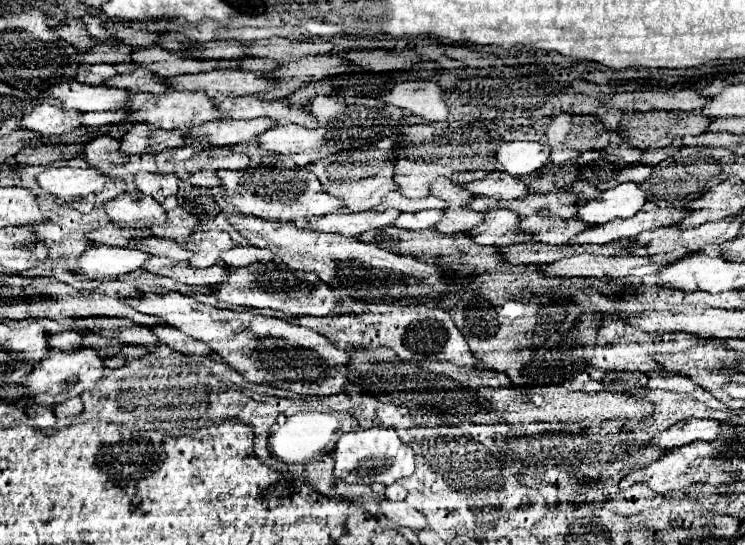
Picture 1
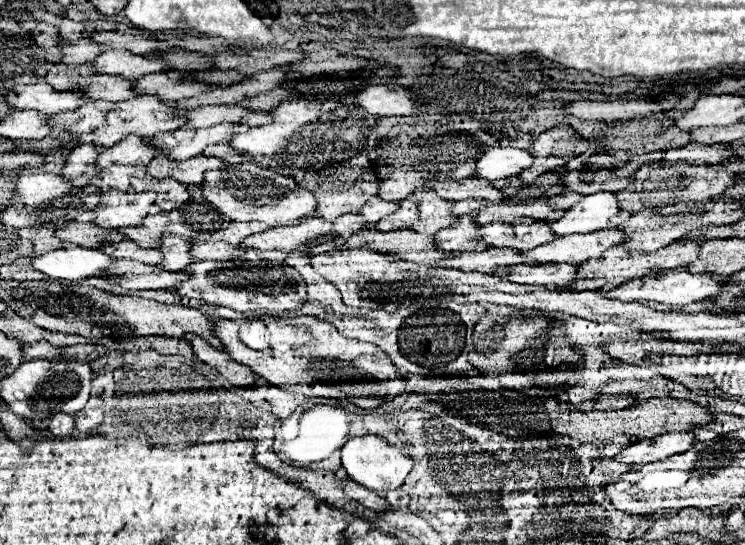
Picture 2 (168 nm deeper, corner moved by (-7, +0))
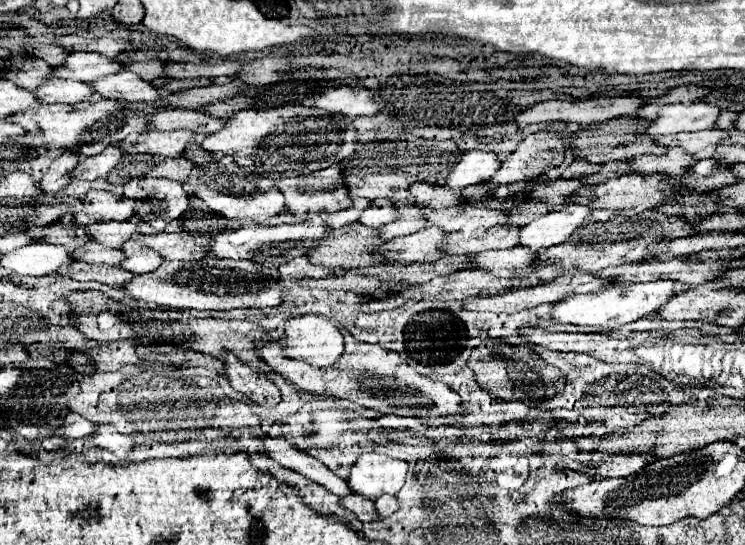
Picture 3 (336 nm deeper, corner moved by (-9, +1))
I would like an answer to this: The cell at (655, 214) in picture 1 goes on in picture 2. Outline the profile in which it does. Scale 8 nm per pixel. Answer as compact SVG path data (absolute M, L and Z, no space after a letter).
M602 230L594 234L572 234L556 238L550 244L542 244L536 250L524 254L528 264L584 264L590 258L598 258L610 246L616 246L626 236L620 230Z

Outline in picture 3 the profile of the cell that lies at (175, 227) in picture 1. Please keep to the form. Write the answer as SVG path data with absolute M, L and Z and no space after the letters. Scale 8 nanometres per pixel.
M106 221L106 223L96 223L86 229L96 241L120 249L122 243L130 241L134 233L138 231L138 223L132 221Z

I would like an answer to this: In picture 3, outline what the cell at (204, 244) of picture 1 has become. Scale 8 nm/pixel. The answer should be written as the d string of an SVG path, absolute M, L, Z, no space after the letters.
M128 241L124 243L122 249L126 251L126 261L122 265L122 269L126 271L150 273L150 271L156 271L164 263L164 257L158 251L146 245L138 245L138 241Z

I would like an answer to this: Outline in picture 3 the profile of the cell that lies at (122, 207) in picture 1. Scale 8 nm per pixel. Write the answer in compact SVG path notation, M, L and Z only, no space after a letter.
M92 189L84 195L84 209L74 215L76 225L92 225L98 221L124 221L134 215L134 199L114 195L110 191Z

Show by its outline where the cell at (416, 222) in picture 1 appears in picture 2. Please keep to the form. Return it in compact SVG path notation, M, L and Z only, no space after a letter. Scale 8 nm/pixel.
M404 200L404 202L400 202L400 208L398 208L394 214L390 214L390 216L382 218L380 222L376 222L374 228L376 228L376 230L410 228L410 224L416 222L416 220L418 220L418 210L416 210L416 206L410 204L408 200Z

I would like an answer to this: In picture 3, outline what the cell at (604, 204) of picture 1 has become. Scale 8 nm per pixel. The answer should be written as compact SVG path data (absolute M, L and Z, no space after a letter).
M568 203L564 207L556 207L548 215L534 219L524 225L520 231L520 245L530 247L532 251L558 245L568 239L584 221L592 215L592 209L578 203Z

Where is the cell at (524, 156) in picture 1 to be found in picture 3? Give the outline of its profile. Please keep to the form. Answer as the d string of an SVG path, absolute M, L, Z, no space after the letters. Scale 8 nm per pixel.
M466 151L446 179L446 187L462 189L468 185L484 183L496 175L500 163L500 157L492 151Z

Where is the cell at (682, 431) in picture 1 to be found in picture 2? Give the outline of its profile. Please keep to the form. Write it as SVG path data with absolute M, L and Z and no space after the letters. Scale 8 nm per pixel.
M674 432L674 434L662 434L656 438L638 440L636 444L628 446L626 450L616 454L616 462L642 466L650 462L664 460L676 452L686 452L694 446L694 432Z

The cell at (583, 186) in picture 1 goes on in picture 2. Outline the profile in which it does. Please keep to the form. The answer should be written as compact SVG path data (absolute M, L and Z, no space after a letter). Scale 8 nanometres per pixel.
M566 190L565 192L552 197L550 199L550 205L555 210L568 210L572 206L574 206L574 204L578 203L582 199L582 197L584 196L581 194Z

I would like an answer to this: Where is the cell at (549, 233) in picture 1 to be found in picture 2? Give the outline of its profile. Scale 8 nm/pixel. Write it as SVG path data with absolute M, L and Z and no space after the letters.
M518 218L512 222L492 222L480 228L480 240L490 248L514 248L520 252L528 252L540 244L556 240L550 232L548 222Z

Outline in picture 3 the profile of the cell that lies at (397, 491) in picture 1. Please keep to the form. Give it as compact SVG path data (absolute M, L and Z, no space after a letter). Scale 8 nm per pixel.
M382 495L376 499L376 509L382 517L390 517L398 511L398 499L394 495Z

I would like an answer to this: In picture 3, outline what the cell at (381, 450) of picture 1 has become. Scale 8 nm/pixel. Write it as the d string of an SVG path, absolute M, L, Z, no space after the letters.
M374 451L358 455L358 461L352 465L348 485L368 497L378 499L380 495L396 495L408 471L408 463L400 459L390 459L386 455L378 455Z

